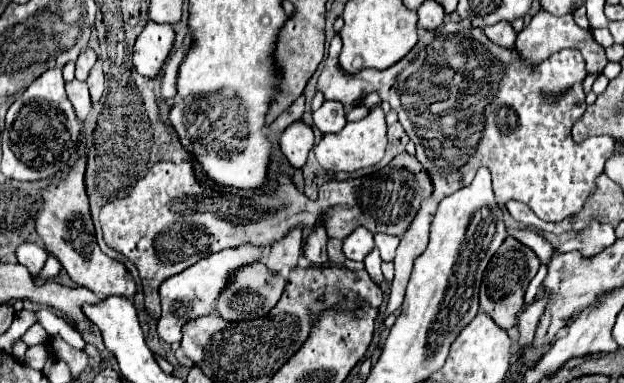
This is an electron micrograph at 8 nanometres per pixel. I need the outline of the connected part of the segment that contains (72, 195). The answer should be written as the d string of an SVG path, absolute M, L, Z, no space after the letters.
M77 151L79 159L71 163L69 173L61 181L53 181L47 187L41 189L43 205L37 211L35 217L35 231L43 239L45 249L49 255L57 257L67 275L79 285L87 287L99 297L107 295L125 295L133 297L135 295L135 281L125 269L123 263L107 257L97 241L95 241L95 231L93 231L93 221L89 213L89 195L85 189L85 169L87 169L87 159L85 151Z

